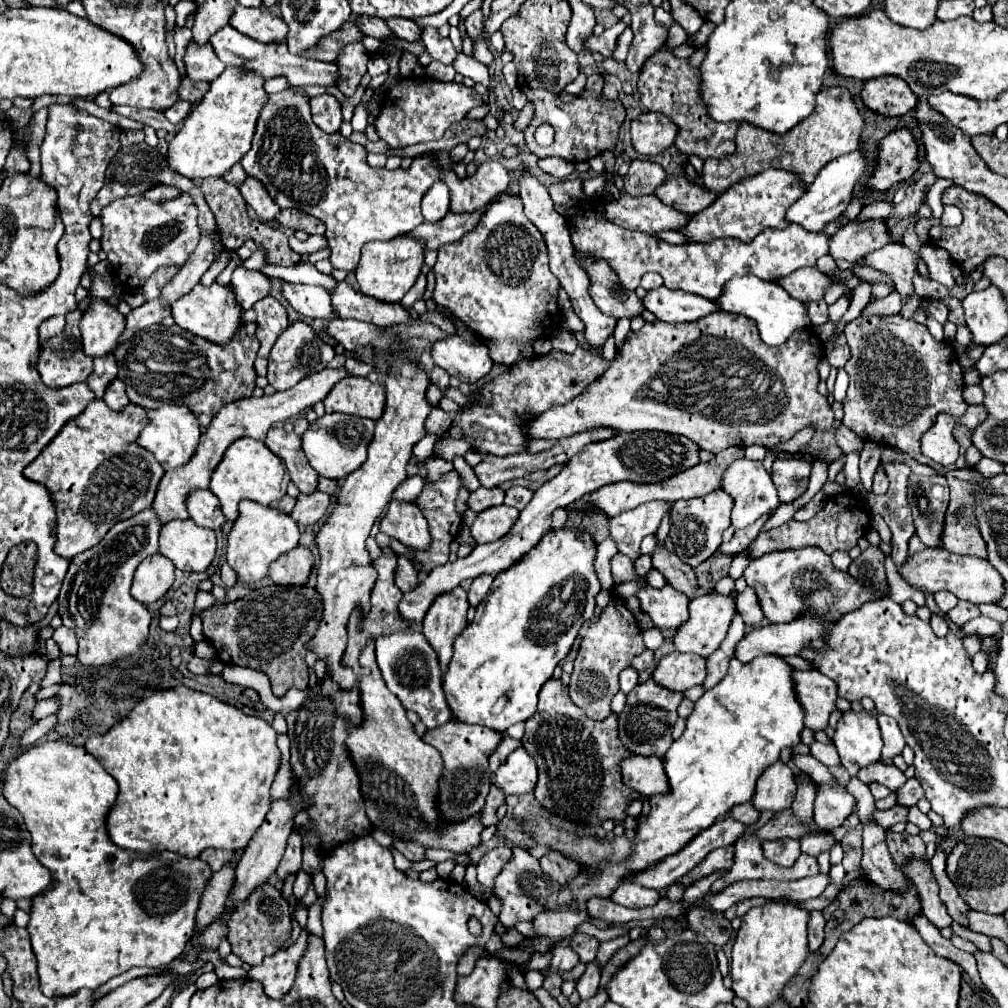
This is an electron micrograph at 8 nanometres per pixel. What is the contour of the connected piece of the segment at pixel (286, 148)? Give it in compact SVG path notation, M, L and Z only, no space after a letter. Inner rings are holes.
M282 90L278 94L270 94L268 102L260 110L256 120L256 132L252 138L252 148L240 160L244 172L264 184L272 200L280 208L298 208L326 226L328 246L332 250L330 262L334 268L342 268L352 272L360 260L360 248L370 240L392 240L396 236L412 232L418 224L422 224L420 200L424 192L440 180L438 164L430 156L416 156L412 160L410 170L384 170L372 168L366 164L366 148L360 144L352 144L348 138L340 136L340 132L324 134L316 124L312 124L308 112L308 98L290 90Z

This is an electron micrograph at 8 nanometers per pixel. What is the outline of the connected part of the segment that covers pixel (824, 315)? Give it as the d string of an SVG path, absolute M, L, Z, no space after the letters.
M824 300L812 301L807 306L807 312L813 326L817 327L828 322L828 305Z

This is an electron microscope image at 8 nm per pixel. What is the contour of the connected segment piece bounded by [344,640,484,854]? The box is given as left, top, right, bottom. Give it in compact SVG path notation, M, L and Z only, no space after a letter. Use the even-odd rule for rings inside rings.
M368 640L366 648L360 652L360 666L368 670L368 674L358 678L362 722L348 730L344 744L352 764L356 764L368 820L374 828L384 830L396 840L416 840L426 848L444 848L456 854L474 850L480 844L484 826L478 816L460 824L444 824L440 820L436 808L436 782L442 772L440 752L416 736L414 726L406 718L406 710L384 686L372 640Z

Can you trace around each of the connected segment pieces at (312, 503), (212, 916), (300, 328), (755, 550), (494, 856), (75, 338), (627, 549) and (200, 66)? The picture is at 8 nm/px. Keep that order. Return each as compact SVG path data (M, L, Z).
M312 492L312 494L300 494L296 498L296 506L292 510L292 518L298 524L316 524L326 508L330 504L330 496L324 492Z
M236 850L232 862L224 864L218 872L212 874L212 878L208 880L208 886L202 892L200 898L200 908L196 912L196 928L204 928L208 924L212 924L216 920L216 916L220 916L222 908L224 908L224 900L234 884L236 878L236 864L242 858L244 850Z
M294 322L290 324L282 336L276 340L270 358L268 358L268 382L270 386L274 386L278 392L288 390L292 386L296 386L304 376L324 370L326 364L334 358L334 350L332 346L328 346L320 334L316 334L312 330L312 326L308 326L306 322Z
M850 492L846 494L836 494L832 498L828 498L828 502L824 504L824 508L808 522L796 522L790 520L774 530L768 532L760 532L756 536L756 540L752 540L752 544L744 550L750 558L760 558L768 552L776 552L776 550L788 550L788 548L804 548L804 546L816 546L820 548L824 554L832 554L836 550L844 550L848 552L850 548L856 546L858 538L864 536L864 530L868 530L870 526L870 518L864 510L862 502L856 502Z
M498 846L482 856L482 860L476 864L478 870L478 882L486 888L492 888L494 876L500 874L500 868L508 862L508 856L512 856L512 850L508 846Z
M78 308L74 312L68 312L66 328L58 336L54 336L52 340L40 342L38 372L40 372L42 382L48 388L64 388L64 386L70 386L70 384L76 384L76 382L84 382L92 374L92 358L84 354L80 330L78 330L80 316L82 316L82 312Z
M648 502L610 518L610 538L616 542L618 552L636 560L642 538L656 534L658 524L666 512L668 502Z
M190 42L186 46L184 66L186 66L186 76L190 80L206 80L206 82L212 82L226 68L218 60L218 56L210 44L196 44L196 42Z

